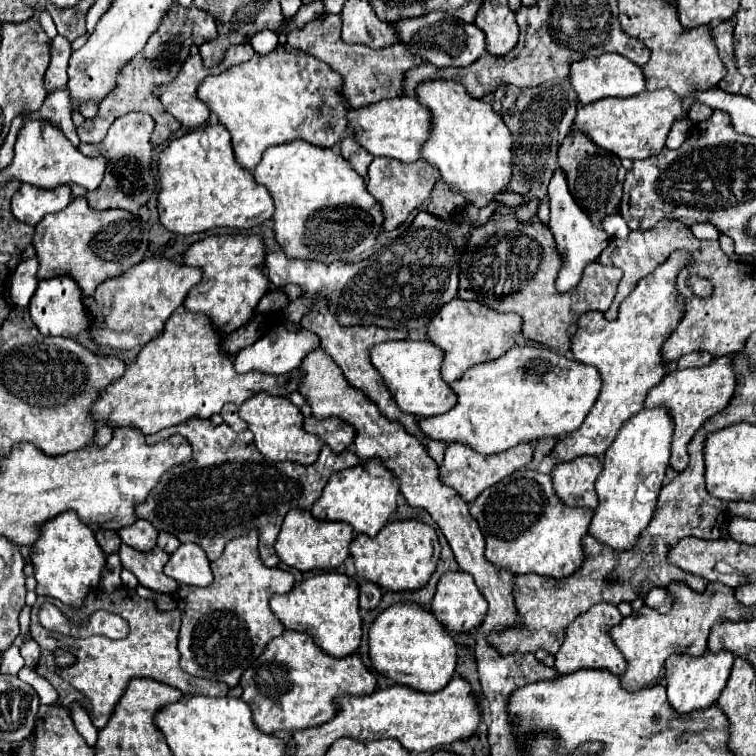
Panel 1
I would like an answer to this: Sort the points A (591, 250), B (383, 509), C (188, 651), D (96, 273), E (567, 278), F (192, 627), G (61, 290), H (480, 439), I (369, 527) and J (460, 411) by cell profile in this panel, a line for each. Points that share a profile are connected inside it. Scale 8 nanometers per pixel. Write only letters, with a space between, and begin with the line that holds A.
A E
B I
C F
D
G
H J

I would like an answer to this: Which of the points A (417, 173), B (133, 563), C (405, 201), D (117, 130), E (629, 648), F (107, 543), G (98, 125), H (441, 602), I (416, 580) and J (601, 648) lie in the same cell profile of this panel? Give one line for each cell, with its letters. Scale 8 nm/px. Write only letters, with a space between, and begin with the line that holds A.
A C
B
D
E
F
G
H
I
J

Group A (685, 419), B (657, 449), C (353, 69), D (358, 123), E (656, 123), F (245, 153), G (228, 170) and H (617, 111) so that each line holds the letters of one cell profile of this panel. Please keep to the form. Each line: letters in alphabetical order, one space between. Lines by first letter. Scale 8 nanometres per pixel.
A
B
C
D
E H
F
G

